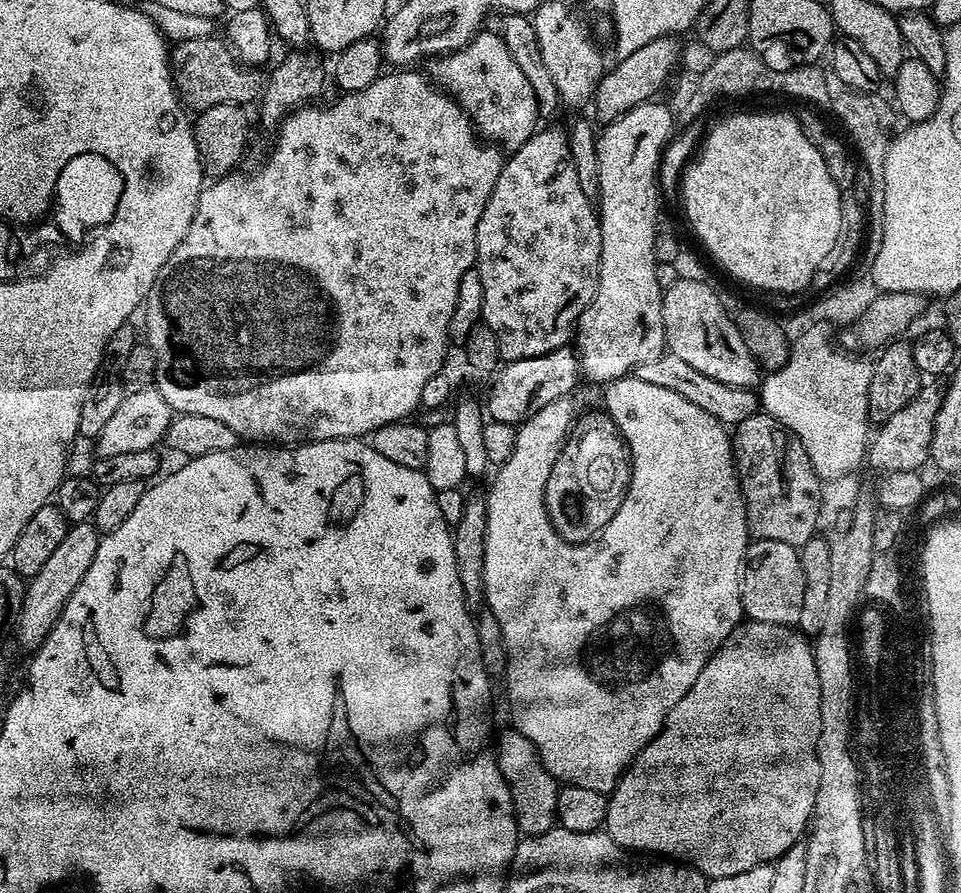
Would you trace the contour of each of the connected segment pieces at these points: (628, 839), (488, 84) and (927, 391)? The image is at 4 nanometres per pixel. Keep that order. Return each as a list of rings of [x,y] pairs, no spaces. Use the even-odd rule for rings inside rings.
[[[742,622],[722,642],[720,649],[712,655],[710,662],[702,666],[702,674],[694,681],[694,686],[686,690],[686,698],[670,710],[660,733],[632,759],[632,765],[621,776],[616,789],[608,796],[608,819],[606,831],[614,842],[637,853],[659,854],[677,862],[691,864],[705,876],[725,876],[742,874],[750,866],[771,864],[790,846],[801,843],[812,823],[812,811],[818,794],[818,758],[816,743],[820,737],[820,687],[818,670],[814,662],[812,644],[795,627],[774,626],[770,622]]]
[[[488,31],[477,32],[472,43],[462,46],[457,52],[429,59],[426,72],[437,88],[447,92],[459,104],[472,120],[472,127],[485,141],[503,146],[509,153],[513,153],[532,137],[533,132],[537,131],[539,124],[536,123],[541,123],[542,117],[538,110],[538,102],[534,98],[534,86],[530,86],[526,74],[522,74],[522,69],[519,68],[518,62],[514,62],[510,50],[506,50],[504,39],[495,31]]]
[[[921,387],[920,393],[910,403],[907,403],[902,410],[894,414],[894,417],[887,420],[873,433],[868,451],[868,464],[878,470],[879,473],[901,472],[902,470],[920,470],[923,464],[930,460],[932,450],[932,435],[934,424],[938,418],[940,409],[941,389]],[[877,432],[877,433],[876,433]]]

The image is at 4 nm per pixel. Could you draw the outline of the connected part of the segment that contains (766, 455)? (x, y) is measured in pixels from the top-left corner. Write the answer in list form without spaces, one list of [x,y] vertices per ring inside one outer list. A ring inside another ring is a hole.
[[[758,410],[750,418],[746,418],[742,423],[734,428],[734,455],[736,457],[736,475],[740,477],[740,489],[742,498],[746,506],[746,518],[748,519],[748,535],[752,540],[769,540],[770,542],[786,542],[799,550],[806,542],[810,542],[817,535],[816,530],[821,527],[819,522],[820,503],[822,502],[822,490],[820,489],[822,479],[815,472],[815,467],[811,465],[810,458],[807,457],[806,450],[802,442],[786,426],[770,413]]]

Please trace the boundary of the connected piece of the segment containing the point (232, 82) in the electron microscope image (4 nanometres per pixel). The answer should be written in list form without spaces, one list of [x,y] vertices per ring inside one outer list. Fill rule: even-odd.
[[[213,34],[206,38],[194,38],[190,42],[173,43],[170,48],[170,67],[177,93],[181,101],[196,114],[219,103],[248,106],[262,92],[262,76],[256,73],[259,71],[241,64],[231,47],[221,37],[220,41],[218,36]]]

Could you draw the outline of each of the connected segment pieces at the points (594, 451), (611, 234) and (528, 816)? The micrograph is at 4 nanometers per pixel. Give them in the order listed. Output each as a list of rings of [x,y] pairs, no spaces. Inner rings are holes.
[[[603,410],[588,412],[581,420],[579,417],[574,428],[575,431],[564,441],[564,449],[554,462],[554,470],[550,470],[546,488],[552,488],[552,484],[560,484],[560,488],[564,488],[564,480],[568,480],[572,488],[588,488],[588,492],[596,496],[594,504],[603,505],[604,512],[608,512],[608,516],[603,516],[599,523],[608,524],[610,518],[618,514],[618,506],[622,506],[624,491],[628,488],[630,453],[615,422]],[[577,430],[580,432],[576,432]]]
[[[649,102],[639,104],[637,108],[632,108],[626,114],[622,114],[618,119],[603,125],[602,131],[596,137],[596,153],[598,154],[598,186],[600,195],[598,197],[598,215],[600,217],[600,233],[602,234],[602,258],[600,259],[600,287],[596,289],[592,304],[586,306],[586,310],[580,315],[578,321],[578,355],[580,358],[580,371],[585,377],[592,380],[620,380],[621,377],[629,375],[637,364],[650,356],[657,355],[665,351],[664,327],[662,326],[662,289],[658,286],[658,274],[656,273],[656,255],[654,254],[654,242],[658,225],[656,225],[656,215],[660,212],[660,200],[658,195],[657,172],[659,170],[660,155],[673,135],[672,112],[664,104]]]
[[[508,726],[499,736],[500,733],[494,740],[496,765],[500,767],[502,778],[510,790],[517,833],[521,837],[546,834],[557,827],[556,811],[561,785],[550,774],[550,770],[546,770],[534,742],[530,742],[526,734],[522,734],[515,726]]]

